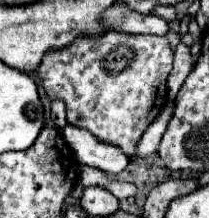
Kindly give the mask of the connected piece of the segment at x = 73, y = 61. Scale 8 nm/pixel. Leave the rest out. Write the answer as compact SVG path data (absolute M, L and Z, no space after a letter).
M105 33L101 37L77 37L63 49L51 49L43 55L43 61L33 71L49 99L61 99L67 105L67 121L75 127L87 129L101 141L119 147L127 157L135 155L135 143L141 139L143 131L161 113L167 101L167 75L171 71L173 51L167 37L155 35L125 35L125 33Z

